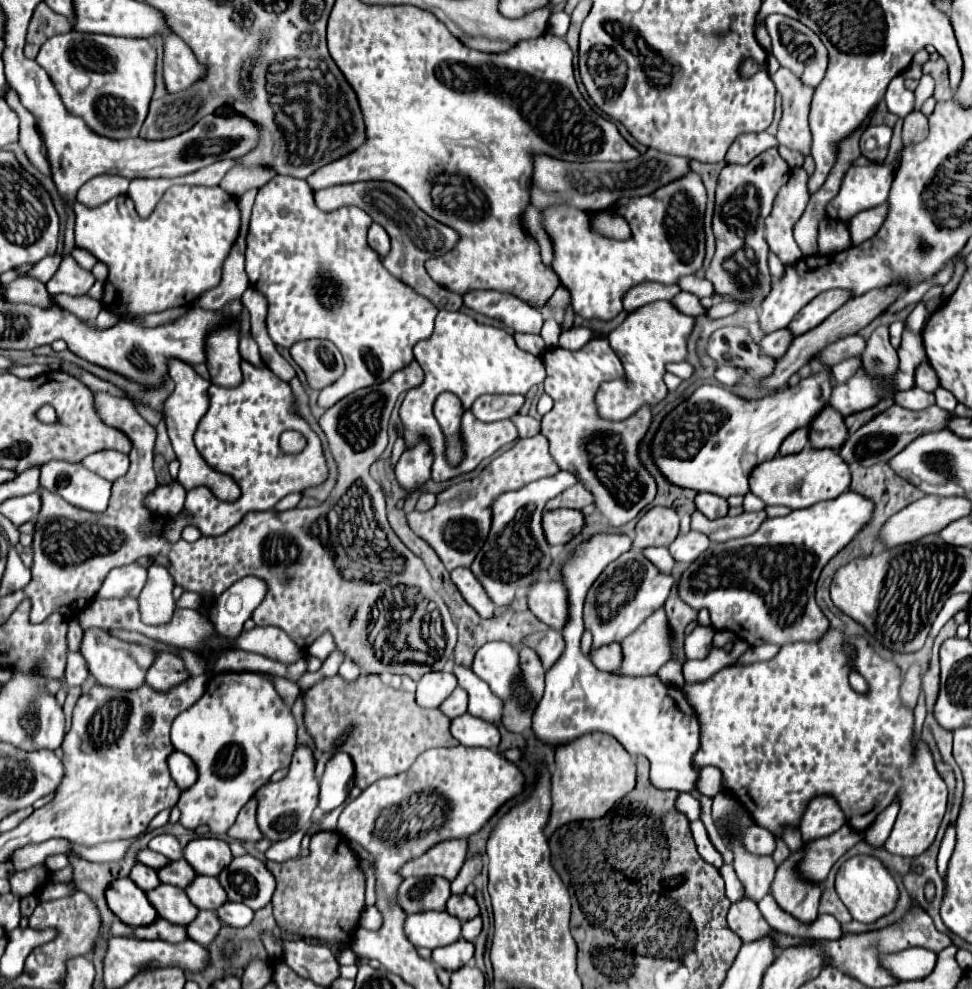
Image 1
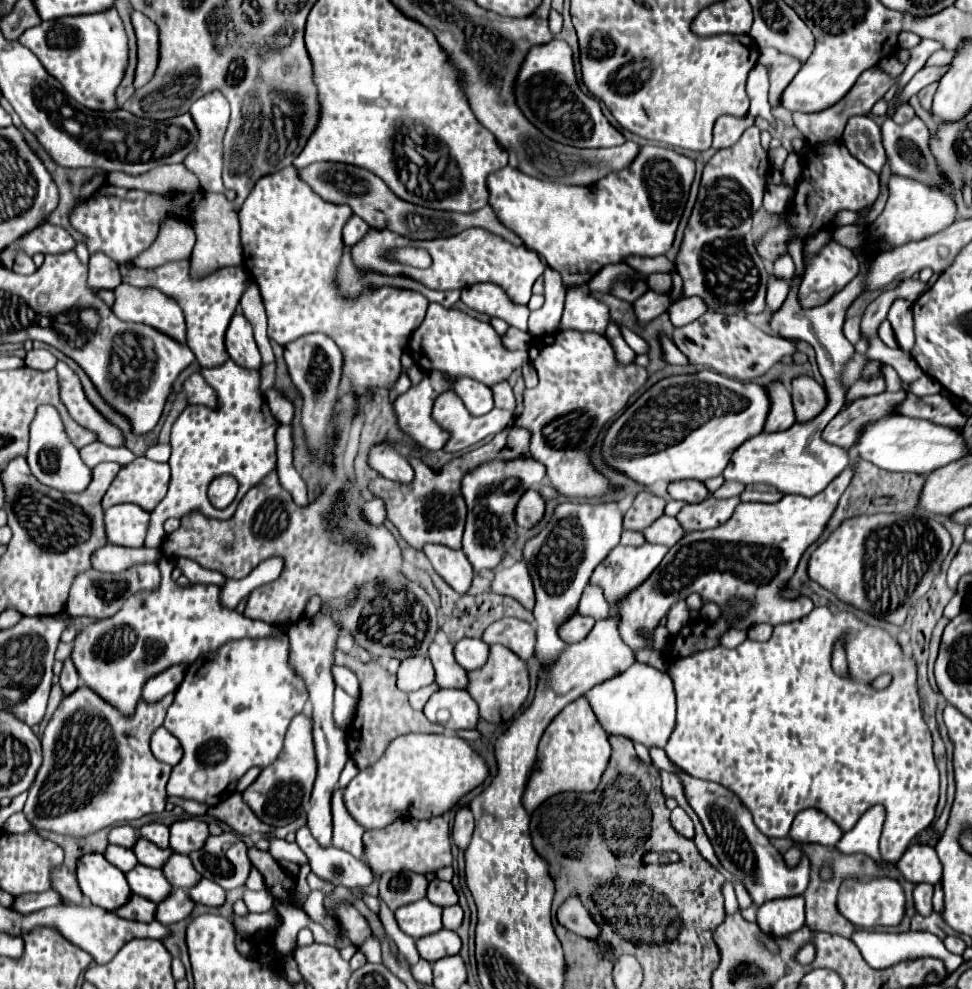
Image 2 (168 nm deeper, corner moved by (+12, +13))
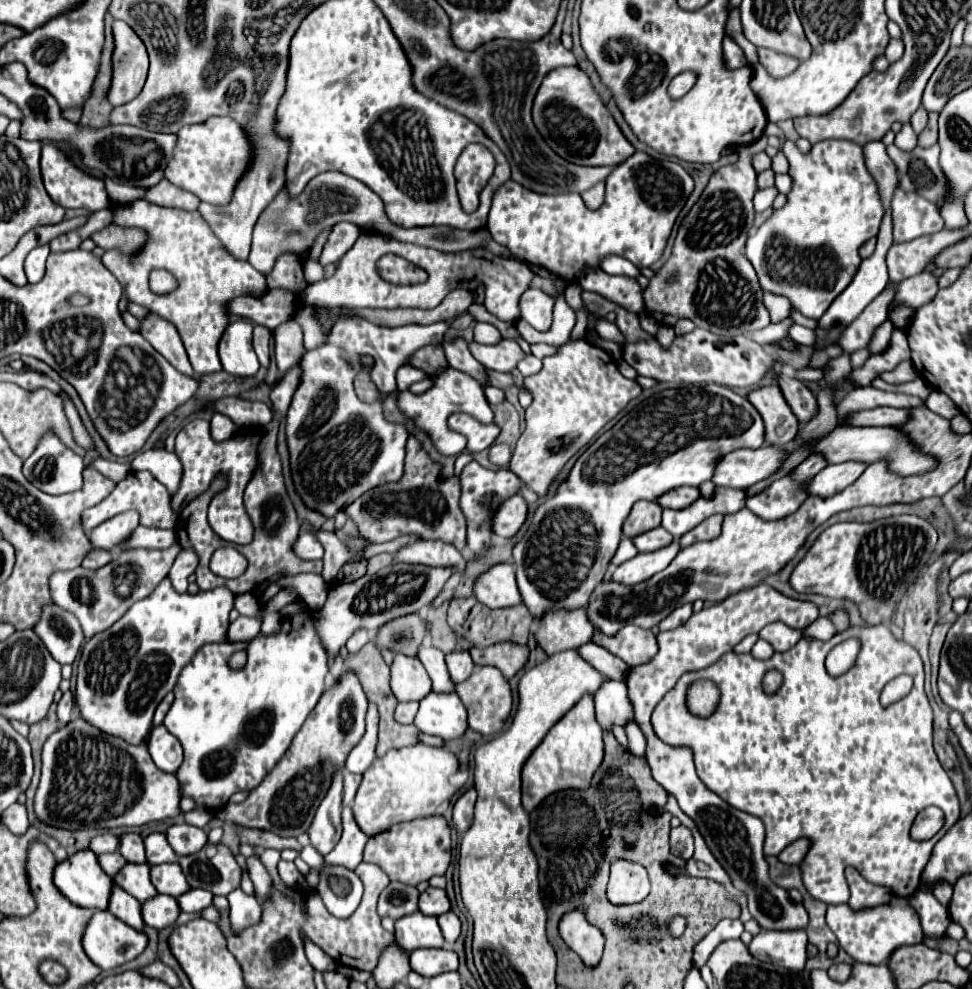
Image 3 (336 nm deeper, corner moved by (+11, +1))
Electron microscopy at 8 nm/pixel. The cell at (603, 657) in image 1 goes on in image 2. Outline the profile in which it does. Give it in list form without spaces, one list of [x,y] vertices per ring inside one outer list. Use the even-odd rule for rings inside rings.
[[[571,616],[559,630],[559,636],[567,642],[567,644],[577,644],[581,640],[585,640],[585,636],[593,630],[593,624],[595,620],[589,618],[589,616]]]

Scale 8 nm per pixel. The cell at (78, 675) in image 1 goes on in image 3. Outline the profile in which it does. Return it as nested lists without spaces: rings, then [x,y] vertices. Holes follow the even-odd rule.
[[[64,692],[58,702],[58,722],[60,726],[66,726],[72,720],[72,708],[74,708],[74,696],[72,692]]]

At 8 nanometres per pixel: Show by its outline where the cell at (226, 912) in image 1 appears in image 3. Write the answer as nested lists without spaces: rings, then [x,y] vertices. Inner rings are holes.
[[[188,890],[186,894],[178,896],[178,906],[182,912],[200,912],[206,906],[212,906],[212,894],[206,890]]]

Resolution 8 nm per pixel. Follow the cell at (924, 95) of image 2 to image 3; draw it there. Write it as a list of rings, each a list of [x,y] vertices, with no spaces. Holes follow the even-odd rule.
[[[932,112],[930,120],[928,120],[928,126],[918,134],[918,146],[930,148],[938,142],[938,124],[936,124],[936,120],[938,120],[938,114]]]

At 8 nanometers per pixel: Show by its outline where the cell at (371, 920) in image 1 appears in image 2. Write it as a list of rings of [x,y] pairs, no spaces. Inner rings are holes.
[[[371,932],[371,936],[359,946],[361,952],[365,952],[369,962],[381,962],[381,940]]]

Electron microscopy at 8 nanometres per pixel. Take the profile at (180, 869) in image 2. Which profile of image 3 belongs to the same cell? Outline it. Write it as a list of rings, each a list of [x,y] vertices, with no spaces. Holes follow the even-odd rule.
[[[178,862],[152,866],[150,868],[150,880],[160,894],[168,894],[174,898],[190,890],[190,886],[186,884],[186,876],[182,874],[182,868],[178,866]]]

